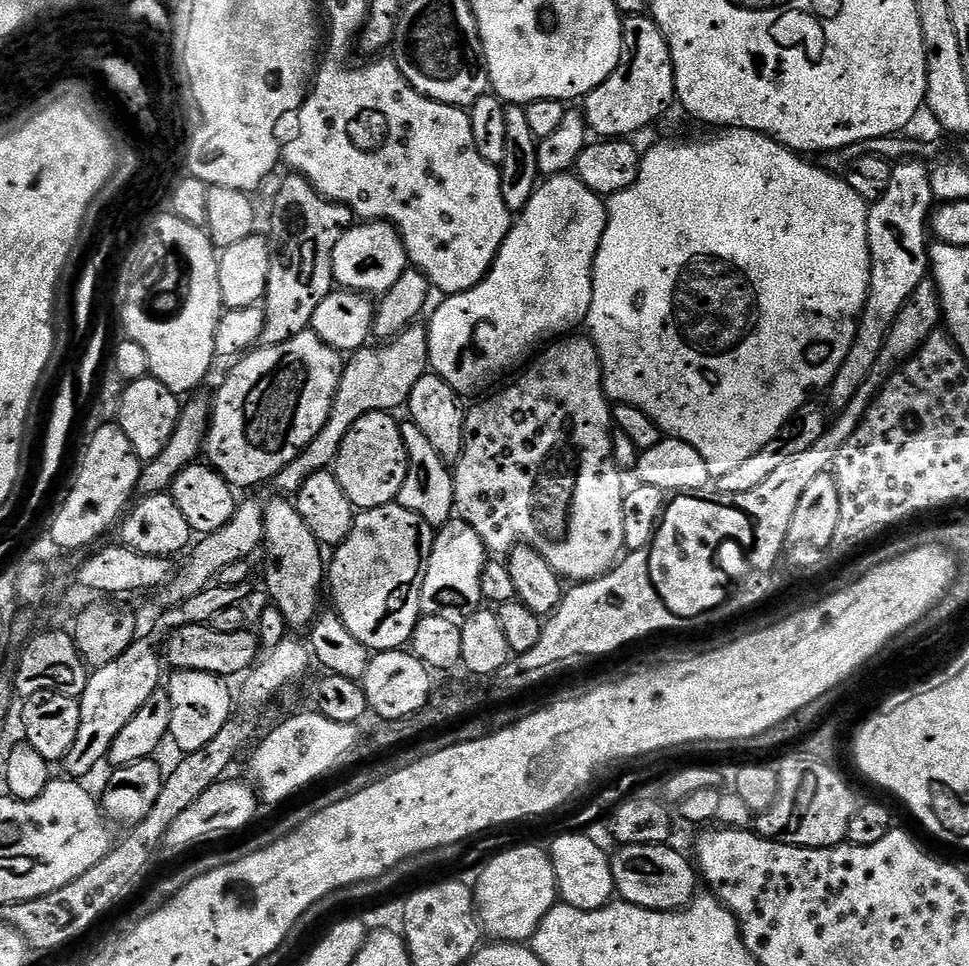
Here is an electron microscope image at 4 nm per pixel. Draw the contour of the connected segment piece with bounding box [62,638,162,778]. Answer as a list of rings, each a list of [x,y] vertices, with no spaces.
[[[137,638],[132,641],[126,654],[118,654],[118,658],[114,658],[114,662],[95,669],[89,675],[86,690],[78,697],[82,710],[82,726],[78,728],[78,742],[74,742],[73,749],[62,762],[63,767],[68,767],[67,775],[69,777],[85,778],[84,776],[90,775],[100,763],[102,765],[105,763],[114,738],[118,738],[118,730],[122,730],[122,726],[126,726],[126,722],[130,722],[130,718],[134,718],[134,714],[138,714],[138,710],[142,710],[142,706],[146,706],[149,698],[161,687],[160,660],[162,664],[162,652],[159,647],[155,648],[150,641]]]

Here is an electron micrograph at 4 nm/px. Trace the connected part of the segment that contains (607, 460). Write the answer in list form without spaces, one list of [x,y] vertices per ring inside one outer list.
[[[572,334],[567,338],[560,338],[549,343],[527,365],[529,368],[509,388],[502,389],[497,396],[492,396],[489,400],[477,399],[475,401],[477,404],[473,408],[469,407],[467,409],[464,418],[464,445],[462,446],[462,454],[456,459],[454,465],[454,479],[452,482],[454,486],[452,506],[455,515],[470,526],[474,526],[478,538],[482,538],[482,542],[489,553],[504,558],[507,557],[509,552],[514,551],[519,544],[525,544],[534,550],[538,550],[538,554],[542,554],[542,558],[546,558],[546,562],[550,562],[550,566],[556,571],[556,575],[568,582],[597,580],[599,576],[604,576],[617,567],[621,563],[620,555],[625,555],[626,552],[624,547],[626,534],[622,523],[622,502],[624,501],[626,483],[624,484],[625,473],[616,464],[614,450],[612,449],[612,434],[614,431],[612,408],[608,397],[604,394],[604,379],[600,369],[598,350],[592,345],[591,339],[587,335],[576,335],[580,334]]]

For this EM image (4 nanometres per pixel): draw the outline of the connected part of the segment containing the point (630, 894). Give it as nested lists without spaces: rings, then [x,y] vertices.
[[[625,844],[611,853],[612,873],[619,899],[655,912],[676,912],[697,895],[698,872],[693,861],[668,844]]]

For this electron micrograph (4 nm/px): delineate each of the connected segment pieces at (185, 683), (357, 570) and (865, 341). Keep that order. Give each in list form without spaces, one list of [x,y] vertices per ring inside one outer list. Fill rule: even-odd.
[[[177,672],[167,677],[166,691],[170,698],[172,717],[168,735],[171,743],[176,743],[180,754],[202,750],[213,738],[218,738],[222,726],[226,726],[233,719],[232,692],[228,689],[227,679],[206,674],[205,672]]]
[[[398,502],[366,508],[356,513],[350,534],[335,545],[333,556],[326,568],[326,584],[332,587],[332,600],[336,615],[342,618],[346,630],[373,653],[394,652],[411,641],[412,631],[421,618],[420,591],[430,558],[434,528],[418,514],[406,510]]]
[[[905,158],[893,167],[890,187],[882,198],[871,201],[868,209],[868,245],[870,246],[870,286],[864,308],[855,325],[856,336],[850,354],[836,371],[836,377],[827,385],[828,400],[833,409],[847,406],[850,398],[866,382],[878,362],[878,354],[886,342],[886,334],[898,318],[898,310],[906,306],[906,298],[914,294],[918,282],[929,275],[928,250],[930,247],[930,213],[934,208],[932,173],[929,165],[920,158]]]

